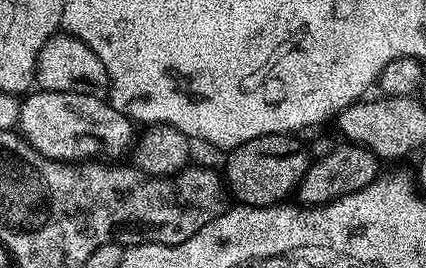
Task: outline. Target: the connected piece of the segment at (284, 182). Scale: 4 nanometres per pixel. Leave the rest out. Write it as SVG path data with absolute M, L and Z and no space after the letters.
M265 132L247 140L245 144L239 144L237 148L227 153L228 161L222 167L222 175L226 181L226 187L233 201L250 208L269 208L272 204L279 204L287 201L288 196L297 191L306 174L310 163L308 145L302 139L295 140L295 135L282 132Z

